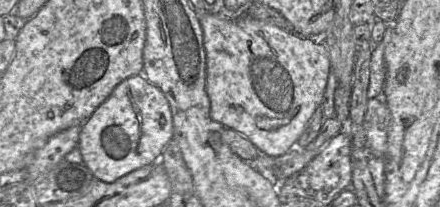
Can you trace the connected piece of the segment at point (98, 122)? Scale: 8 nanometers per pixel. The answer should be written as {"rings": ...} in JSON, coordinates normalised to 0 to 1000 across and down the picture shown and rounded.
{"rings":[[[327,362],[273,396],[248,469],[186,599],[177,715],[214,855],[257,884],[291,836],[361,778],[395,657],[391,546],[366,435]]]}

